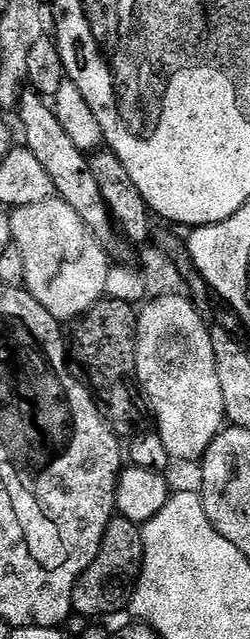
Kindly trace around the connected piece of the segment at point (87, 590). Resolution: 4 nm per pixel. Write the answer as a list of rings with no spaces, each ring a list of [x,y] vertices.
[[[115,515],[111,520],[108,530],[104,530],[96,558],[90,563],[88,570],[80,574],[72,590],[70,606],[77,615],[79,612],[82,616],[114,616],[117,612],[125,613],[129,609],[145,558],[142,531],[139,525],[123,516]]]

